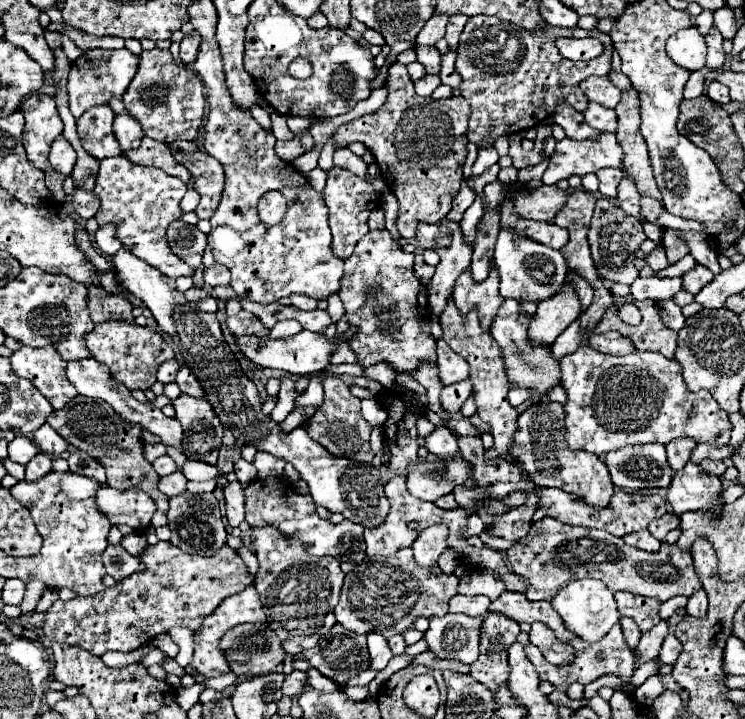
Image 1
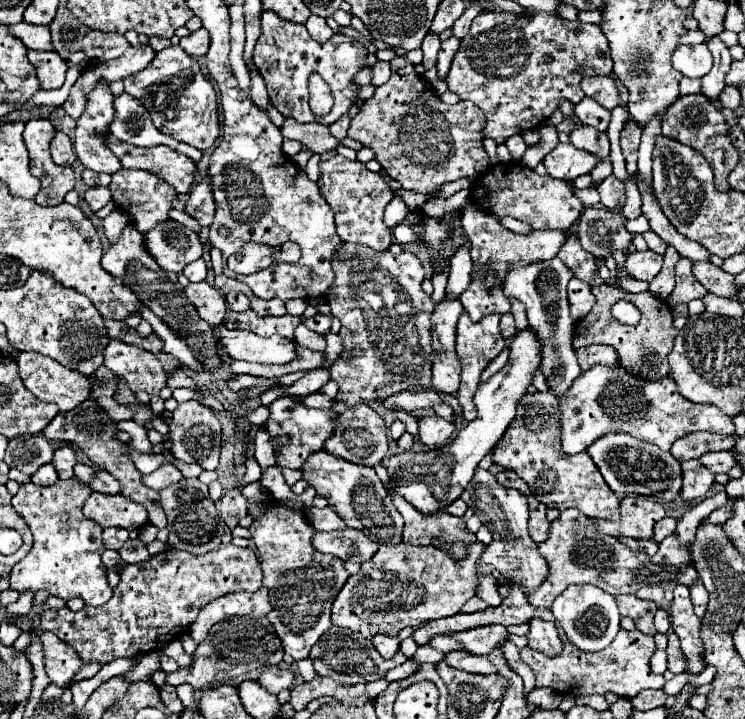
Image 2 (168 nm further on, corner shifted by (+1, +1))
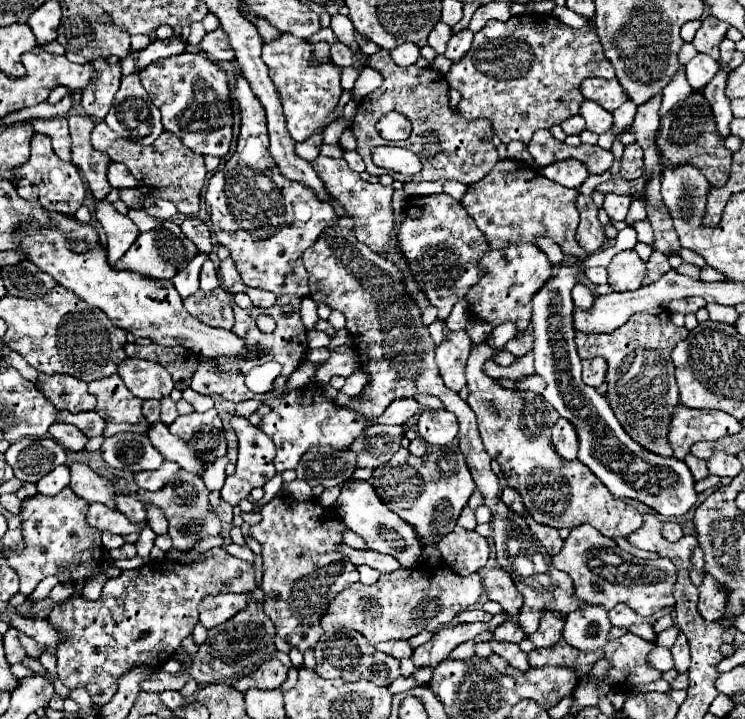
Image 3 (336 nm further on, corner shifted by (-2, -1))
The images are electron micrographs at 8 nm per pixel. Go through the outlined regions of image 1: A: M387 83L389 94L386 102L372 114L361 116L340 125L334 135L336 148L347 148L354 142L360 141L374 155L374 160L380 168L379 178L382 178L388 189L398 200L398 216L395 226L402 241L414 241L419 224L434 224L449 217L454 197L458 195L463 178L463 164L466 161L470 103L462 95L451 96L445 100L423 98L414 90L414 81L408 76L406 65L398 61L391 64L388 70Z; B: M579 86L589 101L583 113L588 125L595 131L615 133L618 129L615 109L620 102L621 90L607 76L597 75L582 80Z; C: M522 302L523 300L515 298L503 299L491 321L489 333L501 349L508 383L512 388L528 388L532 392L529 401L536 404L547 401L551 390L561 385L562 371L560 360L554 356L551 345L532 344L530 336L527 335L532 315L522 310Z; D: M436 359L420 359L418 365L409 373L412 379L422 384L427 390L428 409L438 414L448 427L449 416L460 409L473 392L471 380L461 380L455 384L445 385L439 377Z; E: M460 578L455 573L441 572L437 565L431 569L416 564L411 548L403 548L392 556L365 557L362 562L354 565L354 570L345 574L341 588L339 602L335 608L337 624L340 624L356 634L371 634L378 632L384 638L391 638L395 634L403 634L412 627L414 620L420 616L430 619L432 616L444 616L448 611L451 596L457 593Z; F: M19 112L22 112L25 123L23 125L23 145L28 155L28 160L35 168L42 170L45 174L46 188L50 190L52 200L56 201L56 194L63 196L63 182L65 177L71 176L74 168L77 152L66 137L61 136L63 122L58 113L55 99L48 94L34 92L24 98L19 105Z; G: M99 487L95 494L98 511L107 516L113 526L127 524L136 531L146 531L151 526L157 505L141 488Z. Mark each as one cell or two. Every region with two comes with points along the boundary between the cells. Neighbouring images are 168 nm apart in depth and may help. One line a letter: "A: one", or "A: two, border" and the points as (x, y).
A: one
B: two, border (589, 103), (599, 103), (604, 107), (614, 109)
C: one
D: two, border (445, 385), (441, 390), (439, 403), (451, 414)
E: one
F: two, border (60, 135), (50, 145), (48, 164), (64, 177)
G: one

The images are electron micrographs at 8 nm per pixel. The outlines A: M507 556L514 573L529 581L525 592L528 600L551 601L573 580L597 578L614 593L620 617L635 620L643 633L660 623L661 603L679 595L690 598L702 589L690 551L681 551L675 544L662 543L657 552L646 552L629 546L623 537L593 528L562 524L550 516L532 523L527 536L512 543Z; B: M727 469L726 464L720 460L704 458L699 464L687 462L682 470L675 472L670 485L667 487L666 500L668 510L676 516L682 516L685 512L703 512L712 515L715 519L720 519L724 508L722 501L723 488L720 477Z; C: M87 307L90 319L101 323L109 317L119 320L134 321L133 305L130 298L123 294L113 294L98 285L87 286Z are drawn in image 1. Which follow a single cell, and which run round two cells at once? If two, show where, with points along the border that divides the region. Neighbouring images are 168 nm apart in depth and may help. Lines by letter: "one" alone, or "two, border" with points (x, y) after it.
A: two, border (614, 593), (619, 590), (632, 591), (641, 595), (655, 597), (661, 602)
B: two, border (699, 464), (707, 473), (714, 473), (719, 477)
C: one

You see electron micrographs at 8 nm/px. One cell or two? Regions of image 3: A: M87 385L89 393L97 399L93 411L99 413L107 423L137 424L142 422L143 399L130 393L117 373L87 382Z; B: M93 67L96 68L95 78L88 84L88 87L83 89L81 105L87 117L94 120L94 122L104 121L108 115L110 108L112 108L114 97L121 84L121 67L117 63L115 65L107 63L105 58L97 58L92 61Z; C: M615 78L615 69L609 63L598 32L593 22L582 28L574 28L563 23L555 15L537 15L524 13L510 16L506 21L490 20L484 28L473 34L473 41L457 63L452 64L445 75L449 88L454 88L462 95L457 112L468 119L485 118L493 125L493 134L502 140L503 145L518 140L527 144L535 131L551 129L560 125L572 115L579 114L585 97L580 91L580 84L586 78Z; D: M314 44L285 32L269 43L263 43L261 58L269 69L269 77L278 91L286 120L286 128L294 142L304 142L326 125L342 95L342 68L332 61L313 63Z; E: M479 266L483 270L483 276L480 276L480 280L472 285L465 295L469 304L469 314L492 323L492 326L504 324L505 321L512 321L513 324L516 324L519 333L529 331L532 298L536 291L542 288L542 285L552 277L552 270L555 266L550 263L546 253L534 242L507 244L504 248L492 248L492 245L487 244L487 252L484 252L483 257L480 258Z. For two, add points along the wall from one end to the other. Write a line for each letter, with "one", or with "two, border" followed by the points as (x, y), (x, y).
A: one
B: one
C: one
D: one
E: one

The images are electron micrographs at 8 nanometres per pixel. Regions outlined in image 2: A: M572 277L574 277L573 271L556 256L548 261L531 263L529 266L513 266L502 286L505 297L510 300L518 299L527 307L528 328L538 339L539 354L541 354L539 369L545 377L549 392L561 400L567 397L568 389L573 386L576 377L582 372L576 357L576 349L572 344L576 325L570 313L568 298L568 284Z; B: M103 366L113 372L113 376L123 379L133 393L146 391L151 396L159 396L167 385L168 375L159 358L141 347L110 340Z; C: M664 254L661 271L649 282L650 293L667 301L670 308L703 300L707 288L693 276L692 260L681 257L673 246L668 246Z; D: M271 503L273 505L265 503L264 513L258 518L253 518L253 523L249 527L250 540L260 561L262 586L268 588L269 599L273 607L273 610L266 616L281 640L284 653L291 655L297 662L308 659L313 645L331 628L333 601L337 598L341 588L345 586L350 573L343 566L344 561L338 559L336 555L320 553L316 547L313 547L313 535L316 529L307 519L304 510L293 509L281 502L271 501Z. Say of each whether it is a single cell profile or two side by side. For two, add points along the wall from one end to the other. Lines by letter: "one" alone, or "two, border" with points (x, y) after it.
A: one
B: one
C: two, border (681, 258), (674, 264), (675, 284), (667, 300)
D: one

